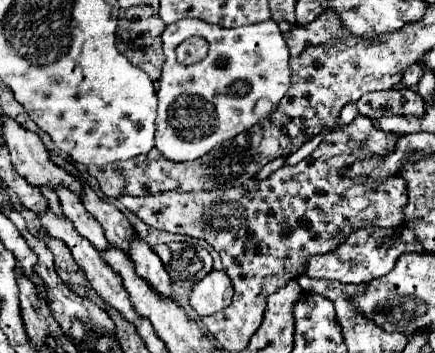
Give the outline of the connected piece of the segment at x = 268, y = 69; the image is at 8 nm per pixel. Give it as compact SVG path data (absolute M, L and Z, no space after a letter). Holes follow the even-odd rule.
M186 18L182 22L168 24L162 34L162 42L166 62L158 90L156 148L172 162L202 158L214 146L246 132L264 116L258 112L258 104L264 102L266 112L272 112L290 88L288 46L274 20L234 30ZM190 36L202 36L210 48L202 62L184 66L176 62L176 46ZM222 56L228 58L228 62L218 68L214 62Z

